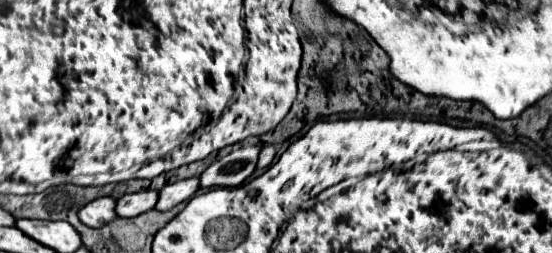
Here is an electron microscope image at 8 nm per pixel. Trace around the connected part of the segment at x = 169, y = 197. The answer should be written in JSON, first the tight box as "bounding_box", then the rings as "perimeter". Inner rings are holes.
{"bounding_box":[155,178,199,212],"perimeter":[[[189,178],[189,180],[179,180],[175,184],[167,184],[161,192],[159,192],[159,200],[155,204],[155,210],[165,212],[171,210],[173,206],[193,198],[193,194],[199,192],[199,178]]]}

